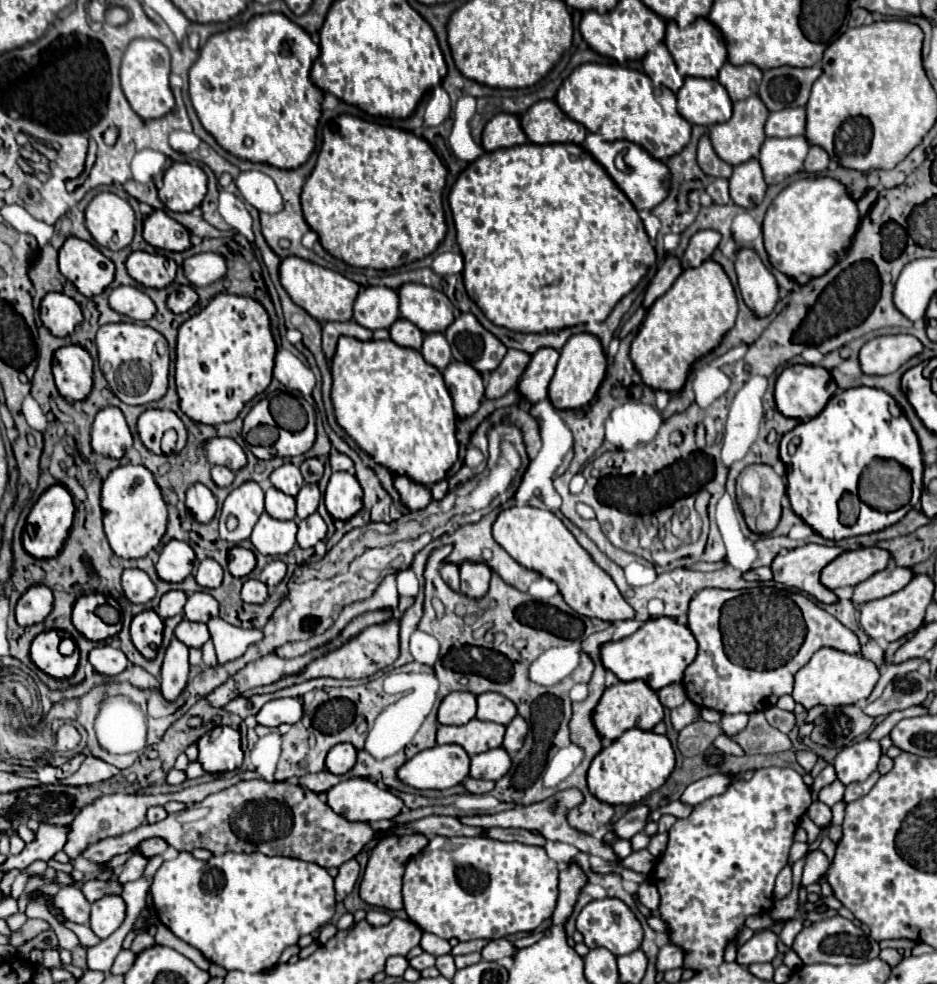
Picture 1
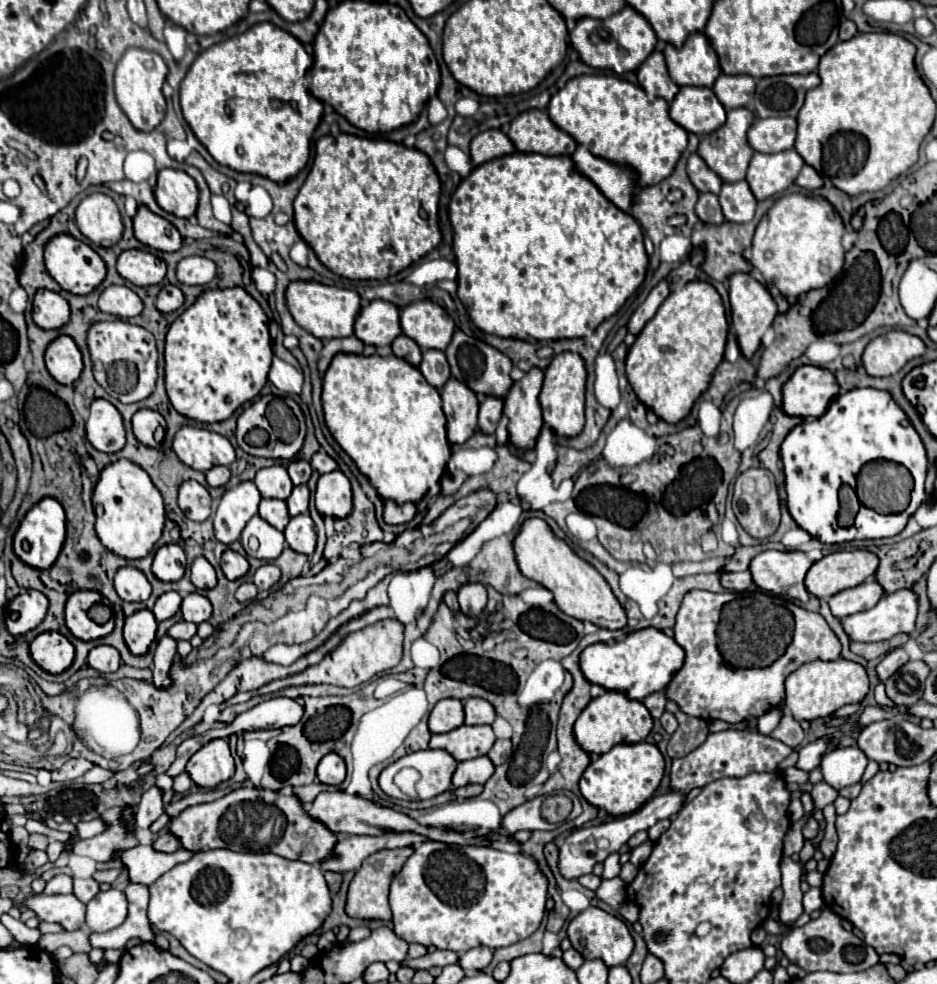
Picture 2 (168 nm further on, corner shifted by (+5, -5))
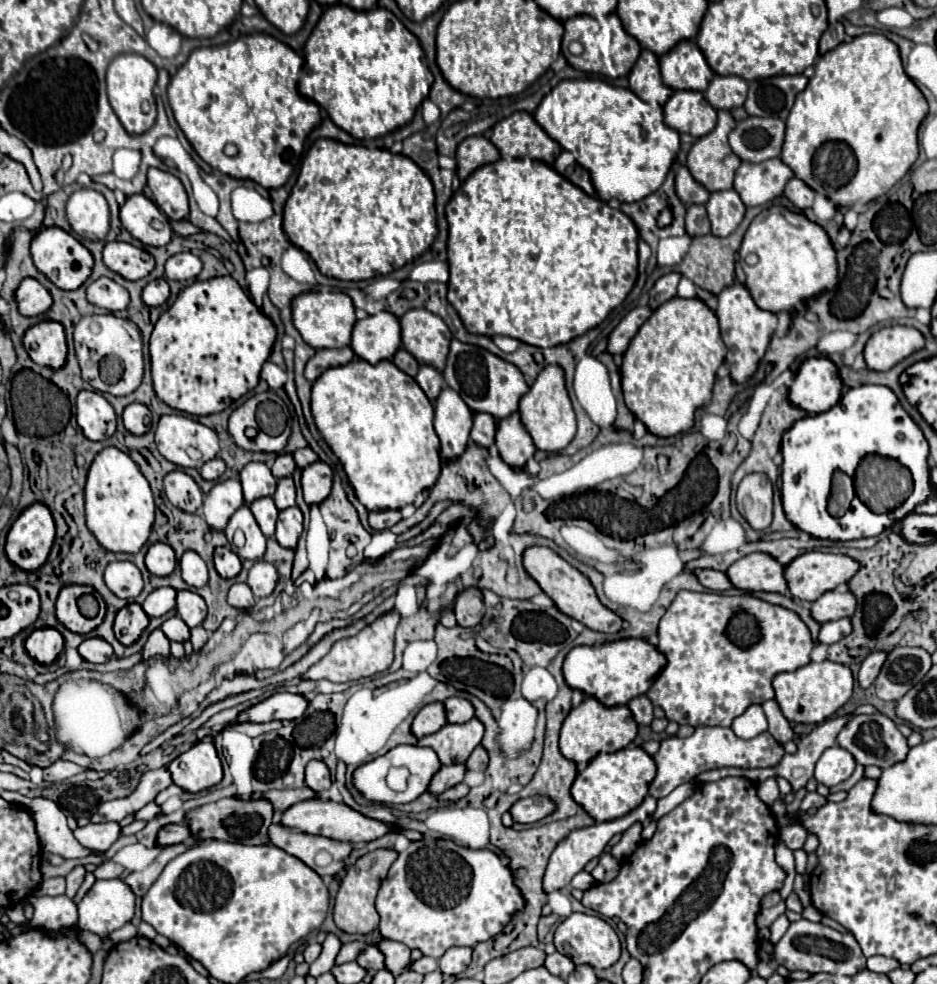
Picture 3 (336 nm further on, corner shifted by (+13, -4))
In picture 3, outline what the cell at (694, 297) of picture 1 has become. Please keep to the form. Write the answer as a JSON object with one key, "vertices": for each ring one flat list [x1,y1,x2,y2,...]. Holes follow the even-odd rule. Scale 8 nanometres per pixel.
{"vertices":[[673,298,657,308,623,354,621,386,627,408,655,436,669,438,693,428,695,412,711,402,717,368,727,348,713,310,701,300]]}

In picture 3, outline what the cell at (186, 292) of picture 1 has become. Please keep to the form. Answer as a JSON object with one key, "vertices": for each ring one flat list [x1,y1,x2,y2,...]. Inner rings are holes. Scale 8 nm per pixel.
{"vertices":[[159,278,159,280,153,280,149,282,145,288,143,288,143,302,147,306,159,306,163,304,165,300,169,298,169,284]]}

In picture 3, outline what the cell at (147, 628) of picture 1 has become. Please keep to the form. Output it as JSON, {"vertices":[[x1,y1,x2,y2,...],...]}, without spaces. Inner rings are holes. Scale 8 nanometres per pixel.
{"vertices":[[131,602,125,608,121,608,115,616,115,636,121,644,129,646,141,636,147,624,149,624,149,616,145,616,139,604]]}

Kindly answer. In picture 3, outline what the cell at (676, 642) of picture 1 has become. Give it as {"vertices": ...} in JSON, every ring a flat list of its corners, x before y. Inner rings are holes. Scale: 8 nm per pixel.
{"vertices":[[627,638,603,646,575,646,565,656,563,676,569,688,581,690,583,694,597,698,605,708,611,708,623,706,635,696,645,694,663,666,665,656,661,656,661,652,657,652,655,646,641,638]]}

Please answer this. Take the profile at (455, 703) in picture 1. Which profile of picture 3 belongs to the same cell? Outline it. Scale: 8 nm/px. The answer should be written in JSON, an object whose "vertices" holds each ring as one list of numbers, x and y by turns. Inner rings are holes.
{"vertices":[[433,702,433,704,423,706,417,712,417,716,413,718,413,724,411,724,411,732,417,738,423,738,427,734,433,734,433,732,441,730,445,724,447,724,447,718,445,718,443,704,441,702]]}

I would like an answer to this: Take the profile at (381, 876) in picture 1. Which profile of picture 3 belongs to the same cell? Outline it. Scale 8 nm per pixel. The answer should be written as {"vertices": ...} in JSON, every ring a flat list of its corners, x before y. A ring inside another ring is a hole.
{"vertices":[[375,850,365,856,361,856,345,874,341,880,337,900,335,900,335,910,333,910,333,920,337,928,341,928,347,934,369,934,379,926,379,914,375,910,375,896,381,886,381,882,387,876,389,866,395,862,397,852,395,850]]}

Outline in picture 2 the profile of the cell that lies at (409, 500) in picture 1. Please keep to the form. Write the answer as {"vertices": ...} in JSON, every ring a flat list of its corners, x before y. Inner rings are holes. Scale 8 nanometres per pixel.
{"vertices":[[385,501,385,513,383,519,389,525,401,525,401,523,409,523,415,517,417,509,415,503,395,503,395,501]]}

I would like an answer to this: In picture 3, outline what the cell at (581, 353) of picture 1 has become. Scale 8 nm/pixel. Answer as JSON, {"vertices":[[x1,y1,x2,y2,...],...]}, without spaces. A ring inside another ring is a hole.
{"vertices":[[549,364,549,368,543,368,543,372,535,378,529,392,519,402,519,416,521,416,523,428,533,438,533,444,537,450,559,452,573,440,575,412,573,412,569,394,565,390,563,372,561,372,561,368,557,368,557,364]]}

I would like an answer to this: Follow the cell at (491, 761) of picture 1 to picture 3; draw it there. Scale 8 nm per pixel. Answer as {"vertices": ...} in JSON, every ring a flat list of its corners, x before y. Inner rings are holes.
{"vertices":[[463,764,441,766,441,768,435,772,435,776,433,776,433,780,431,780,431,784,429,784,427,792,431,792,433,796,439,796,439,794,441,794,441,792,445,792,447,788,451,788,451,786,459,784,459,782,463,780,465,772,467,772,467,770,465,770,465,766,463,766]]}

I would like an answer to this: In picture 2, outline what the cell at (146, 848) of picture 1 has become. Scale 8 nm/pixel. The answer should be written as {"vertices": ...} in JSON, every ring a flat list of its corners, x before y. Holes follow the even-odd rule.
{"vertices":[[161,831,161,833,157,835,157,839,153,841,153,849,155,849,155,851,163,851,163,853,173,853,173,851,179,849,179,841,177,841,177,837,173,837,171,833]]}

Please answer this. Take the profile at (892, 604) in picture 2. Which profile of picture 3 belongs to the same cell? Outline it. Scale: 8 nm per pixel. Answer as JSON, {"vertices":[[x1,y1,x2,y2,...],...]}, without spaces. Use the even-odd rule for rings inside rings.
{"vertices":[[849,618,845,620,835,620,835,622,829,622,829,624,823,624,821,630,819,630,819,636,817,636,817,642,819,644,835,644,839,642,843,636,849,634]]}

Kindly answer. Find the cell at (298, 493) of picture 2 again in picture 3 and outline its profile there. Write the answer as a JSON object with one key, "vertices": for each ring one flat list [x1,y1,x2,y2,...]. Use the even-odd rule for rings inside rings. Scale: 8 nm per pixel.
{"vertices":[[279,478,277,480,277,492,273,494,273,500,275,500,275,506,279,510,295,506,295,484,293,484,293,478]]}

